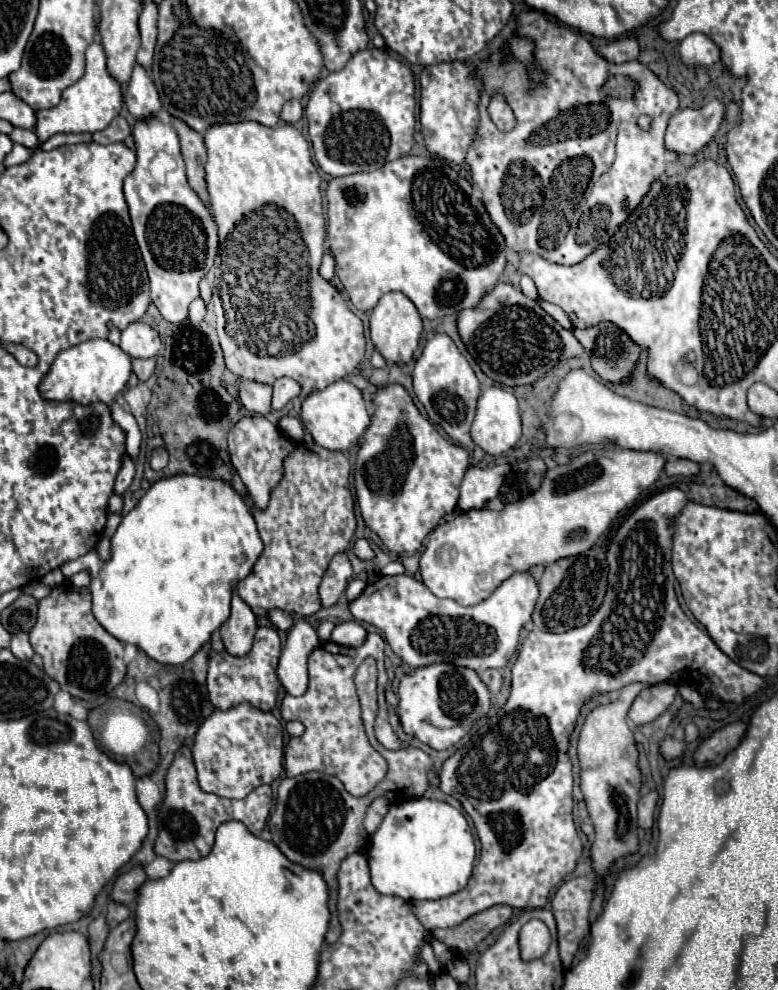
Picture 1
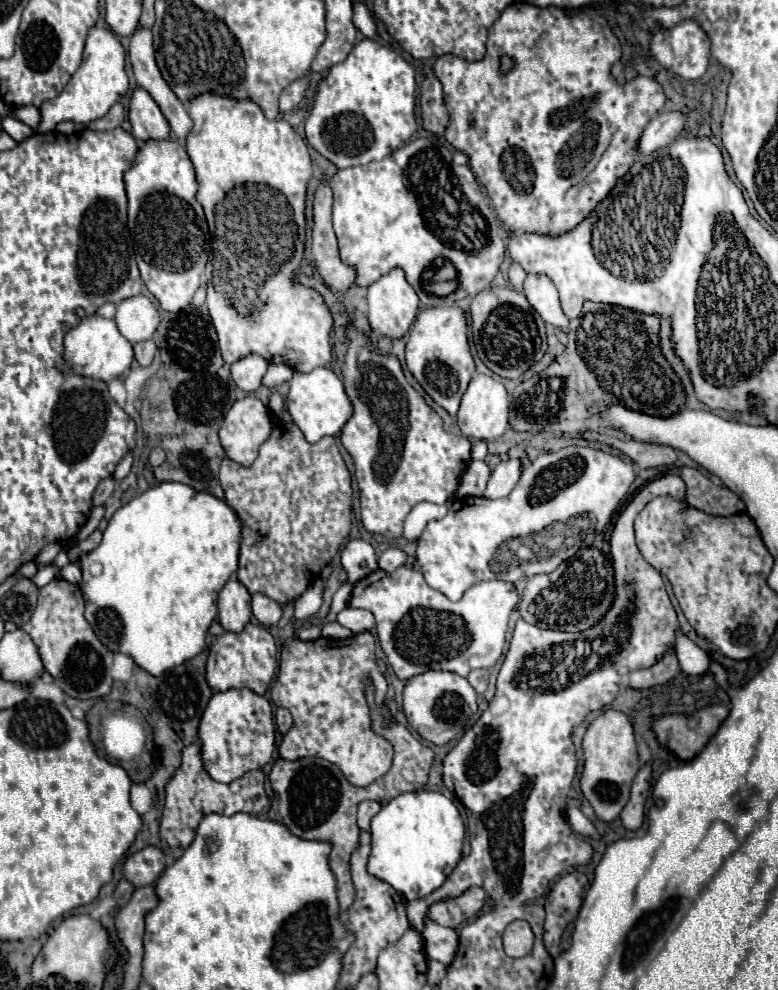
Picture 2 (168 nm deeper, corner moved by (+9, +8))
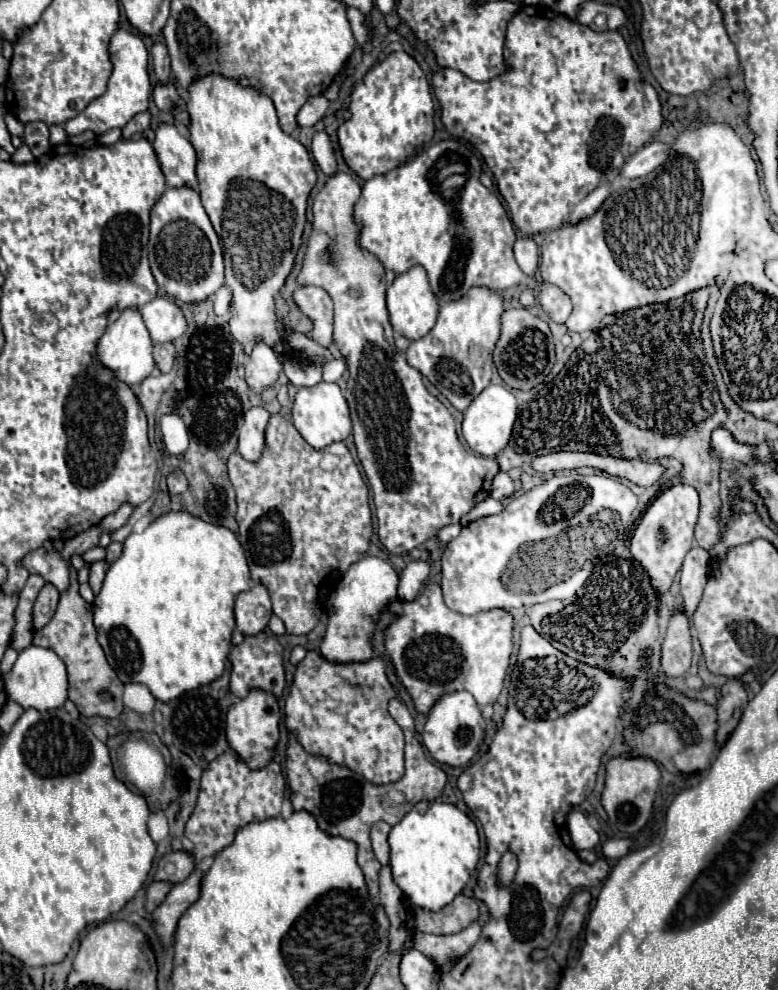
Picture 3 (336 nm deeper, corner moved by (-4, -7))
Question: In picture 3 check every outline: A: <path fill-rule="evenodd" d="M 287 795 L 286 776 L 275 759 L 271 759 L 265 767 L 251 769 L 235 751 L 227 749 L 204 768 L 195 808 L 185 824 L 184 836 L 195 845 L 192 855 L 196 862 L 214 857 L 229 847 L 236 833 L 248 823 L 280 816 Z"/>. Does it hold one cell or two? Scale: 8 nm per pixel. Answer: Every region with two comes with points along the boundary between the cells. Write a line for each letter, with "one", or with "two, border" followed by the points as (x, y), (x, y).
A: one

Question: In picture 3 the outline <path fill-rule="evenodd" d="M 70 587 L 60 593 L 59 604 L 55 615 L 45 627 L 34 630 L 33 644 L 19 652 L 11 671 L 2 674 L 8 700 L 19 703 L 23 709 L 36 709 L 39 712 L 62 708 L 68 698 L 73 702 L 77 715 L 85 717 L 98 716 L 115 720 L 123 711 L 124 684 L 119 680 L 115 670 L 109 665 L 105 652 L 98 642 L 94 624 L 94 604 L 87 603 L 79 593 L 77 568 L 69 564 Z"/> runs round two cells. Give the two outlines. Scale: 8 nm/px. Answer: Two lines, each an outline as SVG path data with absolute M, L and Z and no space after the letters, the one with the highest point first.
M69 564L70 587L60 593L55 615L45 627L34 630L33 644L51 649L65 663L68 675L68 699L73 702L77 715L98 716L115 720L123 711L124 684L109 665L98 642L94 624L94 604L87 603L79 593L77 568Z
M31 644L19 652L11 671L2 674L8 700L19 703L23 709L36 709L39 712L62 708L68 698L68 675L61 658L44 647Z

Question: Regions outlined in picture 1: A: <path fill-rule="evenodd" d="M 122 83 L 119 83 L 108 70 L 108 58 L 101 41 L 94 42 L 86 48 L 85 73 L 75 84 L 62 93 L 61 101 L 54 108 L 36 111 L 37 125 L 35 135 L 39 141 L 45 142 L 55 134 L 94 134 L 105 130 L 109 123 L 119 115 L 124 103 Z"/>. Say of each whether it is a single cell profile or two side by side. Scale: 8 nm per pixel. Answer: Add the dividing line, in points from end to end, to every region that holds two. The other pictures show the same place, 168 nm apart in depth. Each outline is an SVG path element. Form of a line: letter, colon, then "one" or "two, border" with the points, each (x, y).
A: one

